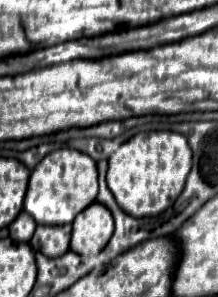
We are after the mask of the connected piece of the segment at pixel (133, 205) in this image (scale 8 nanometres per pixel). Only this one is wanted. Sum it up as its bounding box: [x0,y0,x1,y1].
[106,131,192,217]

